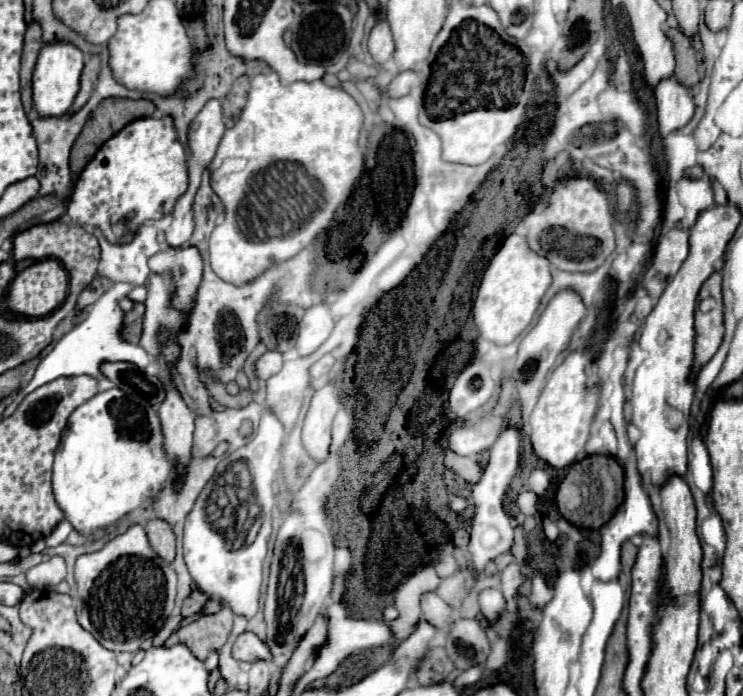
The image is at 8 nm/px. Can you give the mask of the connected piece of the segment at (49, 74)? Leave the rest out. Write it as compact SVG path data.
M43 44L33 72L33 106L41 118L59 118L67 114L79 92L79 76L83 70L83 62L85 54L71 44Z

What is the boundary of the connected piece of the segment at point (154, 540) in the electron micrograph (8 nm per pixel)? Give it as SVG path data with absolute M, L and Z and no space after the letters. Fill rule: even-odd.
M159 518L149 520L145 524L145 532L149 538L151 548L157 552L159 558L163 558L165 562L173 562L175 556L175 534L171 530L171 526Z

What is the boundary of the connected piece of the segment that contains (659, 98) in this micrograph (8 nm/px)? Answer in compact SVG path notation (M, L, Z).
M675 78L663 80L655 88L655 106L659 134L663 138L675 130L681 130L693 118L695 110L689 90L683 88Z

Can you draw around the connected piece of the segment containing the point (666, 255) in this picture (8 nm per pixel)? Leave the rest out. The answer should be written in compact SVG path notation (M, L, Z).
M673 228L659 236L653 252L653 268L661 278L671 278L681 268L689 254L689 232L683 228Z

